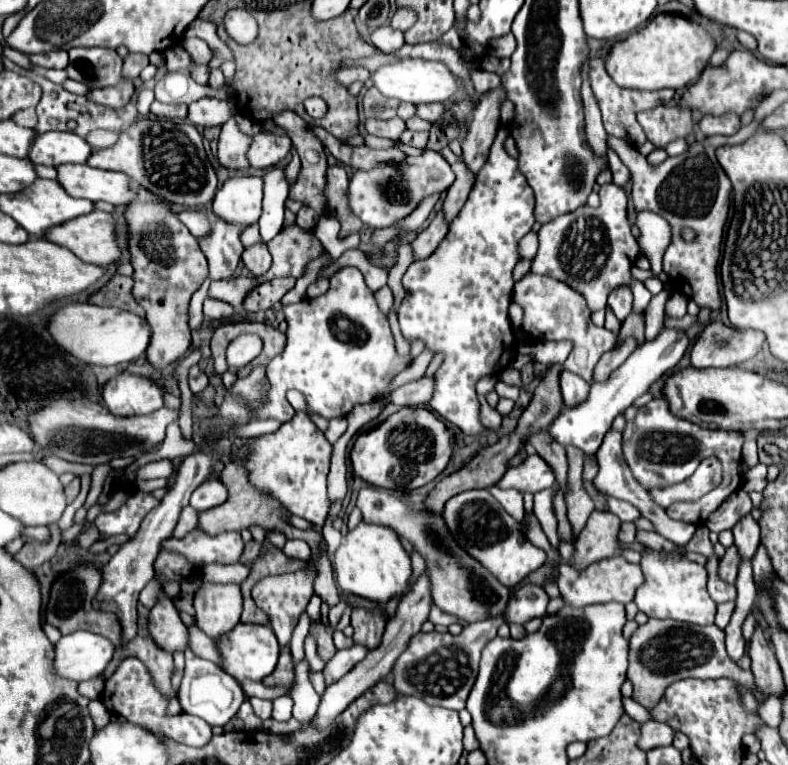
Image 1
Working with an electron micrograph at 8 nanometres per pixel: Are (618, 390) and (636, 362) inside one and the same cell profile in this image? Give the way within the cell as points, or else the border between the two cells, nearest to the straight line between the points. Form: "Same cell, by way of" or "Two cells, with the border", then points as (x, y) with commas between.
Same cell, by way of (633, 379)

